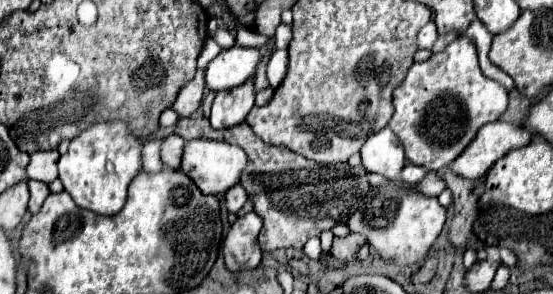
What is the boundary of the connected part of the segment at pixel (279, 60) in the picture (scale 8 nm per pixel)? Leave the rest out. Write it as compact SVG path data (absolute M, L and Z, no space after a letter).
M274 50L270 60L268 60L268 80L272 88L278 88L280 82L284 80L288 66L288 52L286 50Z

